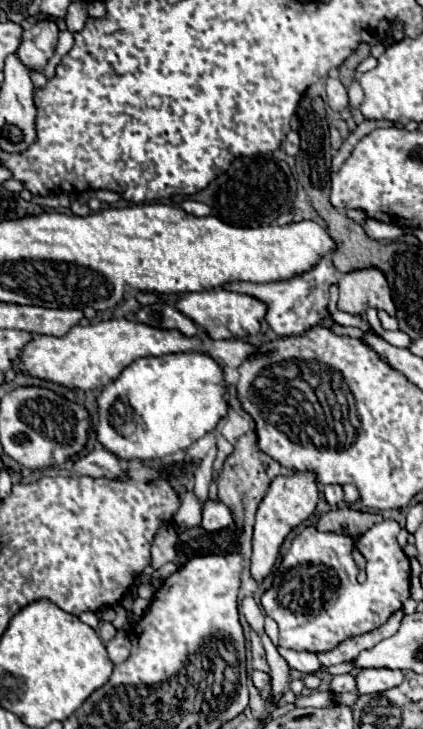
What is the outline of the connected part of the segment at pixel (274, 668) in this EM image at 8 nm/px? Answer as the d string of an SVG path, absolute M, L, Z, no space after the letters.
M262 632L260 638L262 638L264 650L266 650L266 660L270 664L270 678L272 678L272 696L270 696L270 700L278 702L280 696L290 688L290 682L292 682L292 678L290 678L290 666L278 654L276 646L270 642L270 638L268 638L266 632Z

